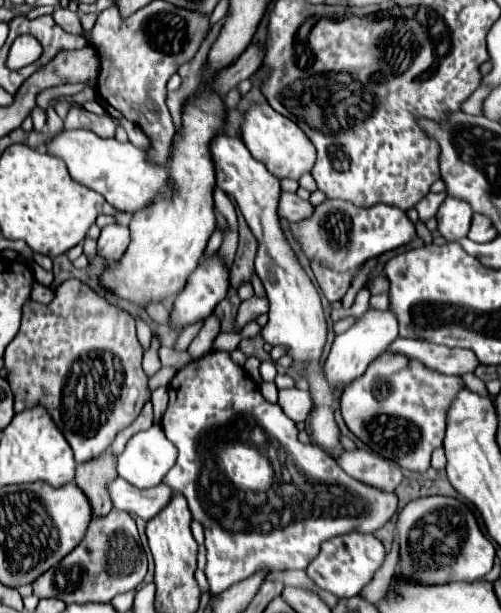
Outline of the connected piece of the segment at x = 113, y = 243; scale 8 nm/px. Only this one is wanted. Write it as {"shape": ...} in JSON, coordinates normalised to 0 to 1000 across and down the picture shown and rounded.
{"shape":[[[214,367],[202,374],[202,383],[194,390],[194,416],[210,426],[238,426],[257,400],[257,370],[246,367]]]}

